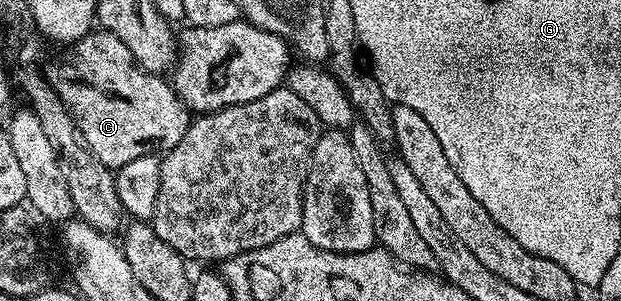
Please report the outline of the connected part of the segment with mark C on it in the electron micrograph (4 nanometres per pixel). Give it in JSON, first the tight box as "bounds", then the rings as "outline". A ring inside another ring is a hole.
{"bounds":[46,29,189,169],"outline":[[[93,29],[64,51],[46,72],[47,81],[62,99],[82,140],[107,167],[118,169],[150,151],[170,150],[189,130],[189,113],[174,88],[135,63],[111,31]]]}

